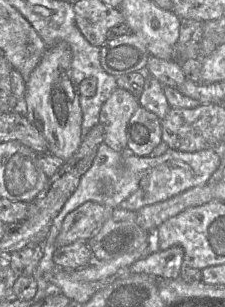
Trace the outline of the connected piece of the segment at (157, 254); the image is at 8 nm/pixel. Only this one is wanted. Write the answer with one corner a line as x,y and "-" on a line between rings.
173,246
166,250
154,250
145,257
134,262
129,268
130,273
146,273
156,279
180,278
184,262
184,249

